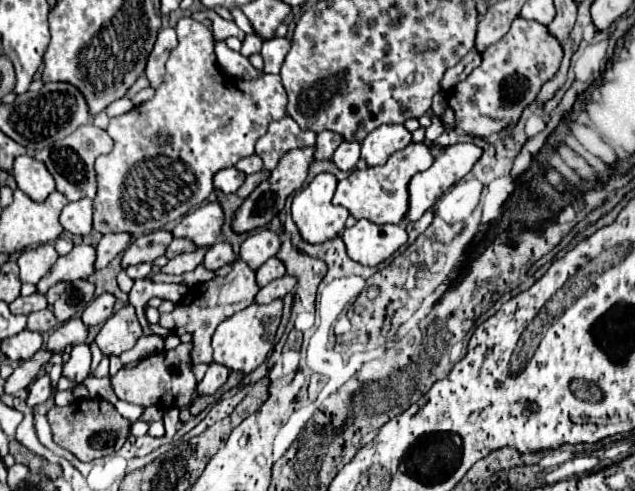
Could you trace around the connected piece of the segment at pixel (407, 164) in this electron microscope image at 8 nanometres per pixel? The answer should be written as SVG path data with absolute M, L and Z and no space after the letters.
M412 142L404 150L394 152L384 166L368 166L364 170L352 170L348 178L338 182L338 188L336 188L336 194L334 194L332 202L344 206L356 220L366 218L374 224L402 224L406 220L406 214L408 214L408 182L412 180L412 176L416 172L426 170L434 162L436 148L438 146L434 142Z

